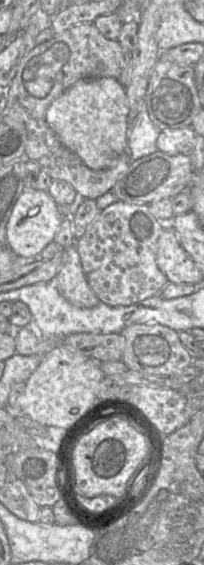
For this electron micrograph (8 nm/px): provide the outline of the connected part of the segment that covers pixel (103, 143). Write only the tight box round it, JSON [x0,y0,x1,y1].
[46,77,129,170]

